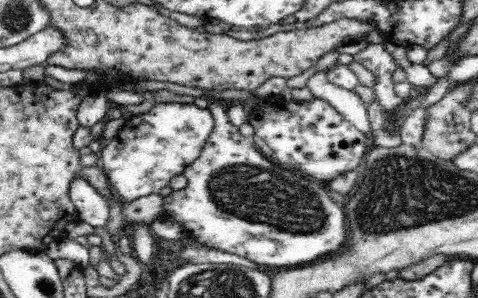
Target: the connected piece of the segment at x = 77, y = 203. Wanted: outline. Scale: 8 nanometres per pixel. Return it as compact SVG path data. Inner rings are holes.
M75 175L71 180L69 196L79 215L78 220L93 228L104 228L110 217L109 204L103 193L99 192L87 177Z

